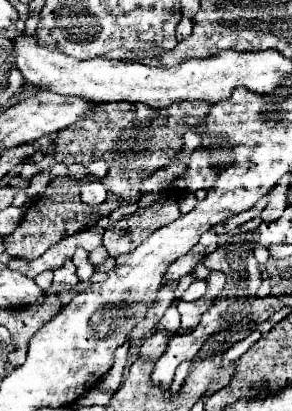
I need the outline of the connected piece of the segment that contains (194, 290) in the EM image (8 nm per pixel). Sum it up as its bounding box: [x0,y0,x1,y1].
[182,281,206,301]

